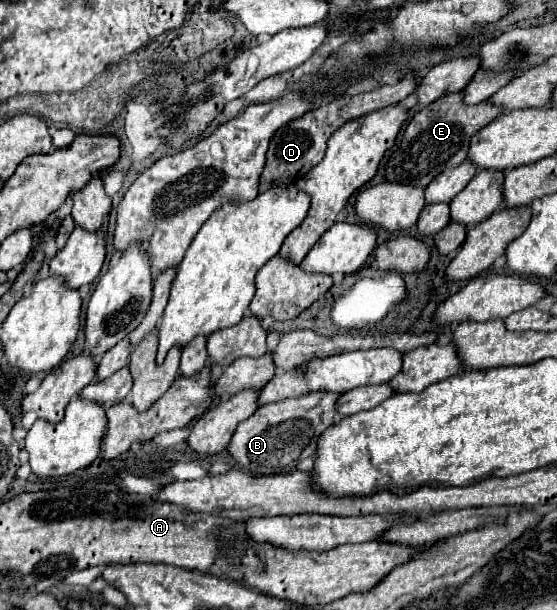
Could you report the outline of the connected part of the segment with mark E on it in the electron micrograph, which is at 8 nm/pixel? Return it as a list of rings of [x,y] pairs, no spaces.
[[[463,92],[447,94],[425,106],[411,118],[403,138],[399,140],[399,150],[395,148],[385,164],[385,178],[389,182],[427,186],[439,172],[461,164],[467,158],[471,136],[475,136],[483,126],[493,122],[503,112],[503,108],[493,106],[491,102],[469,106],[463,102],[463,96]]]

